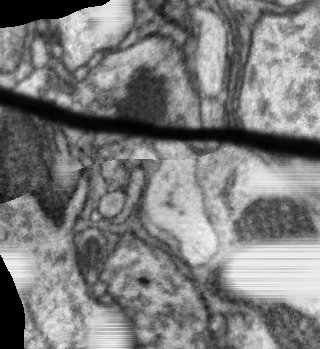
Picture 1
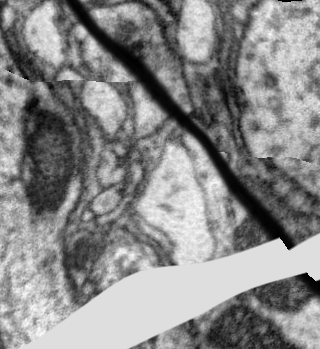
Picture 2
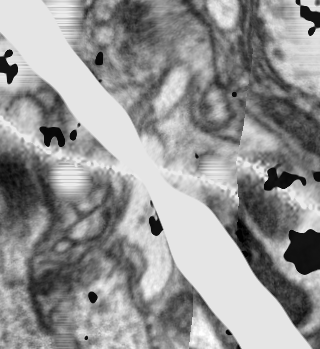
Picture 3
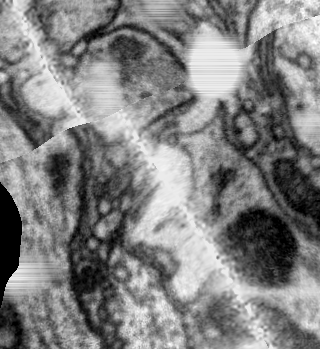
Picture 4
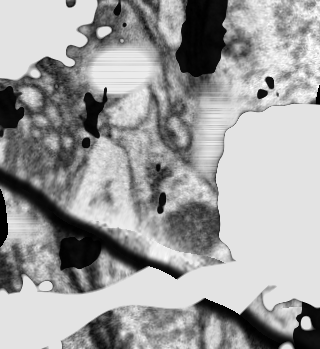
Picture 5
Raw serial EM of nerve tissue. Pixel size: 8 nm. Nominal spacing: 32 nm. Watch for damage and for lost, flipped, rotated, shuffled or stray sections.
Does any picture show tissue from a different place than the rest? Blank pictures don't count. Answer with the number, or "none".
none

